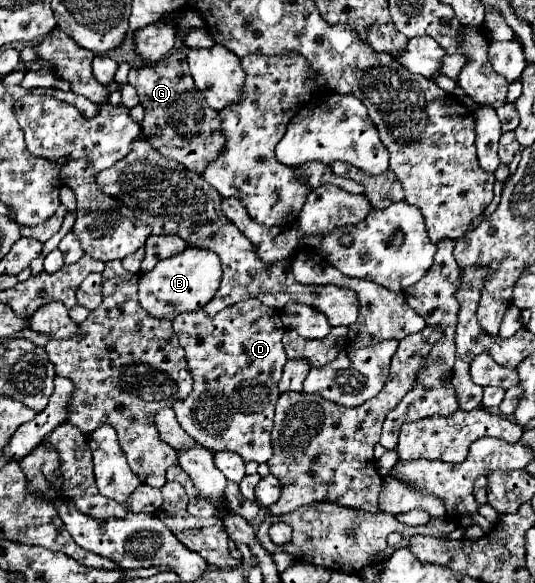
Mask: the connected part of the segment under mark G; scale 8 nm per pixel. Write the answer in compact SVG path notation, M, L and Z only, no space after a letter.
M187 46L173 50L161 62L143 66L135 72L133 86L139 92L139 104L145 108L143 134L167 158L181 162L187 170L203 174L207 164L223 150L223 136L219 134L219 114L205 106L203 94L197 92L187 68Z

